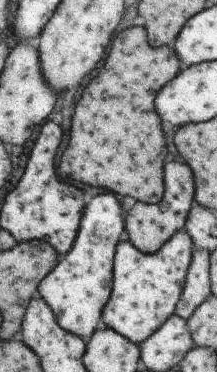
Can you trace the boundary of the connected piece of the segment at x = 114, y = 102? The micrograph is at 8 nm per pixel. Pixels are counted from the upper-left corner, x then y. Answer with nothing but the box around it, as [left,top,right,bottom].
[56,26,180,204]

